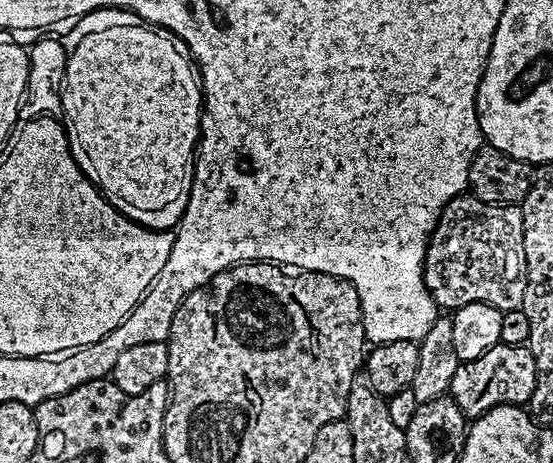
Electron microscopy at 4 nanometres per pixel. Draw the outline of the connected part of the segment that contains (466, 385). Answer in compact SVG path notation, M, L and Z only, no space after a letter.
M500 341L487 348L483 356L458 365L455 376L451 376L448 397L453 398L455 404L459 404L466 419L472 420L496 406L521 406L528 403L535 392L536 383L537 365L528 345L512 346Z

